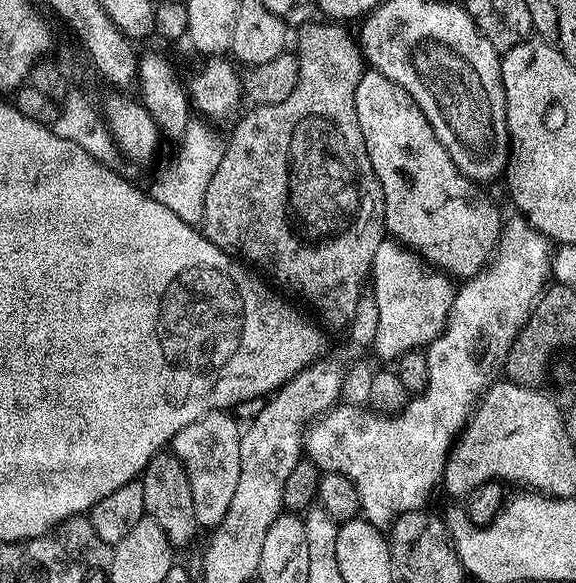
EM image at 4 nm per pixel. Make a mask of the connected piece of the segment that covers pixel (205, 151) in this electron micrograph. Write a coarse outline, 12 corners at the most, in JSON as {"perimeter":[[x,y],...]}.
{"perimeter":[[189,120],[172,178],[150,186],[152,200],[187,225],[204,224],[206,187],[224,141]]}

